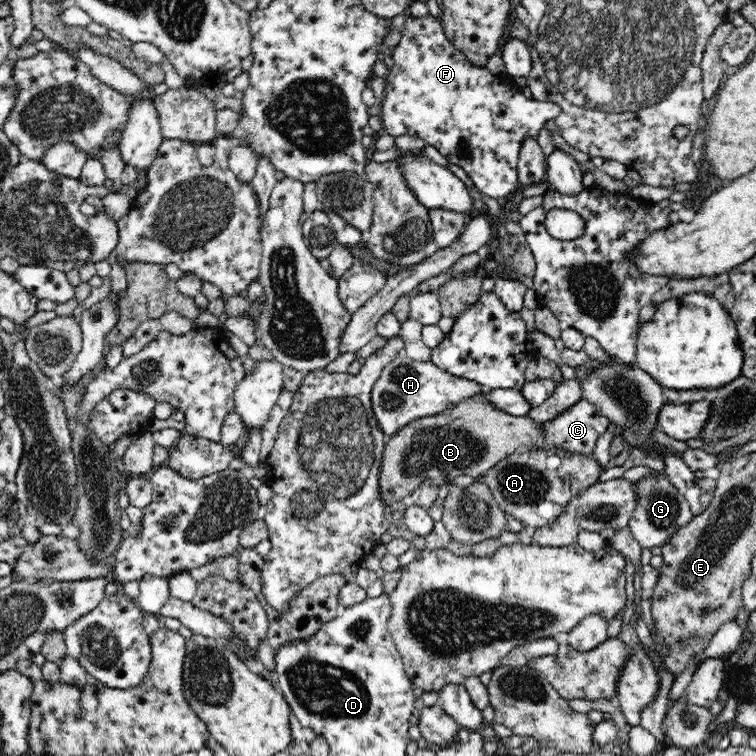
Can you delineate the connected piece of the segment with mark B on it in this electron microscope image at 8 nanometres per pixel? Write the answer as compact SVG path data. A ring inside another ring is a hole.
M463 400L456 403L452 410L447 409L439 414L410 422L408 426L386 441L380 474L378 474L378 499L386 505L406 501L412 494L412 490L416 490L424 478L431 478L433 484L436 485L446 484L448 478L455 479L460 474L469 474L475 480L479 480L492 466L511 456L516 448L520 446L540 447L542 442L543 435L539 424L530 420L528 416L511 416L481 400Z

